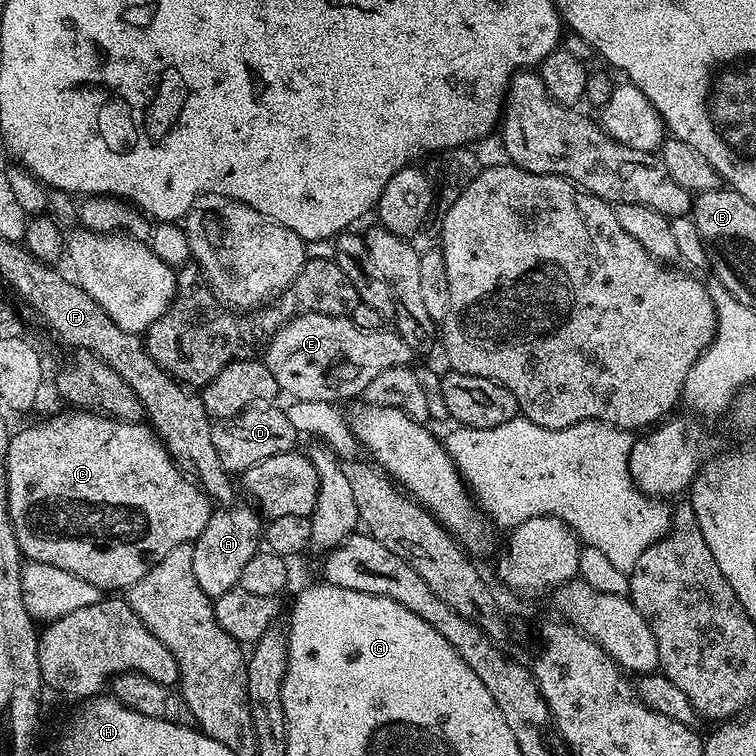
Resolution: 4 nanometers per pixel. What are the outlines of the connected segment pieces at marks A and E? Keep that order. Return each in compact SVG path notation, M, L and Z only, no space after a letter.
M235 504L213 511L206 530L202 530L202 534L192 545L194 578L198 578L198 586L202 586L204 593L213 598L226 594L239 585L243 567L246 562L250 562L250 558L254 558L262 544L262 520L257 509Z
M305 311L296 315L300 316L286 321L285 324L283 321L267 337L268 349L265 350L264 356L262 355L262 363L270 370L270 374L274 374L274 382L278 382L280 392L288 395L288 398L292 400L326 402L327 404L336 404L341 402L340 400L353 399L352 401L355 401L363 397L366 386L374 382L374 378L378 378L382 370L402 368L413 363L411 361L414 356L413 348L395 330L377 332L362 330L347 316L327 316Z

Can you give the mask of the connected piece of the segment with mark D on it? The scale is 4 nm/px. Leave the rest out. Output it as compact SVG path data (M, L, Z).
M259 404L255 405L251 408L245 408L243 411L239 413L239 415L232 417L230 420L221 420L217 421L216 423L213 423L212 425L212 432L211 432L211 441L214 442L214 448L216 449L218 453L219 461L222 462L222 466L224 469L226 469L227 472L230 474L242 474L246 469L253 468L254 465L257 465L258 462L265 461L266 458L274 457L275 454L280 454L284 452L289 452L295 447L295 440L298 440L298 434L294 430L293 426L290 425L290 420L287 416L287 413L283 409L276 409L272 408L276 407L270 404Z

